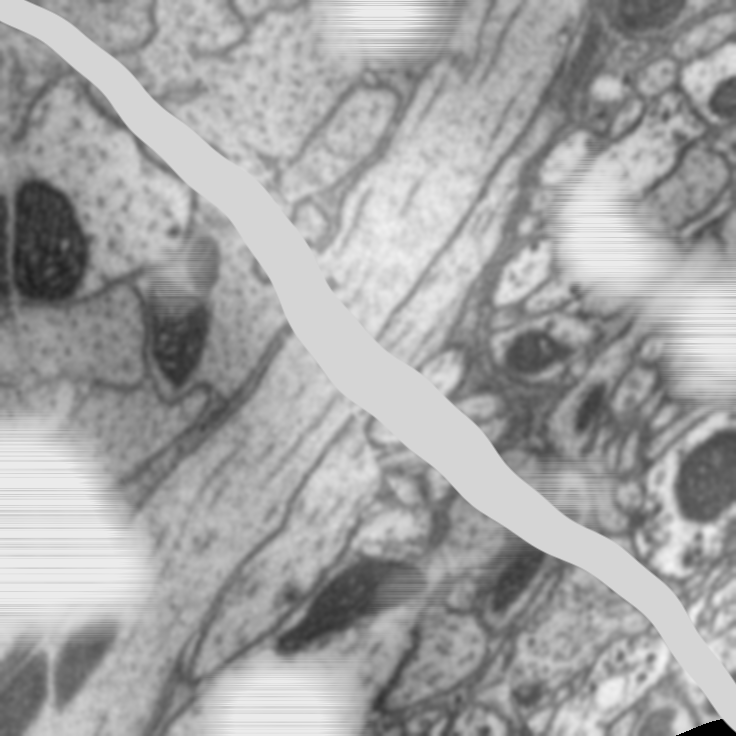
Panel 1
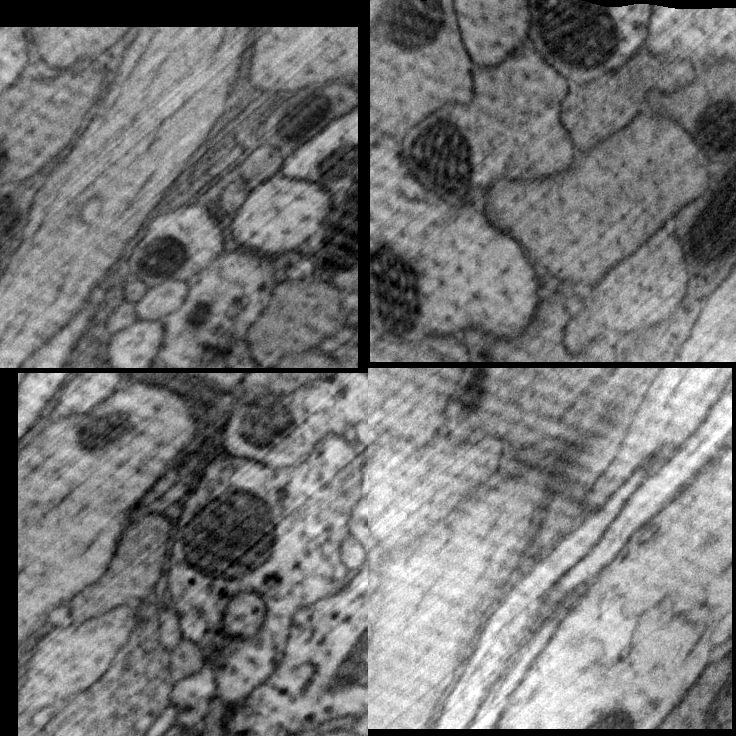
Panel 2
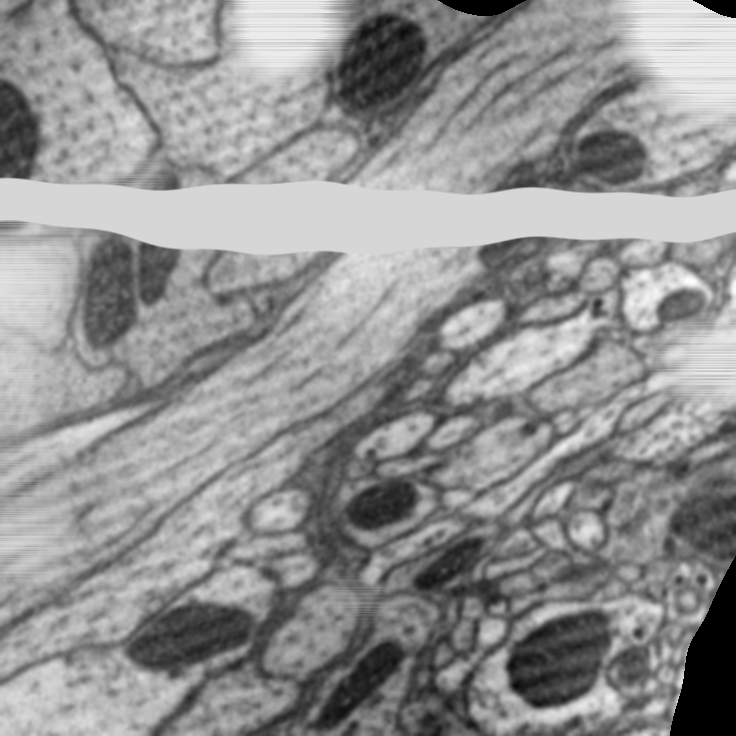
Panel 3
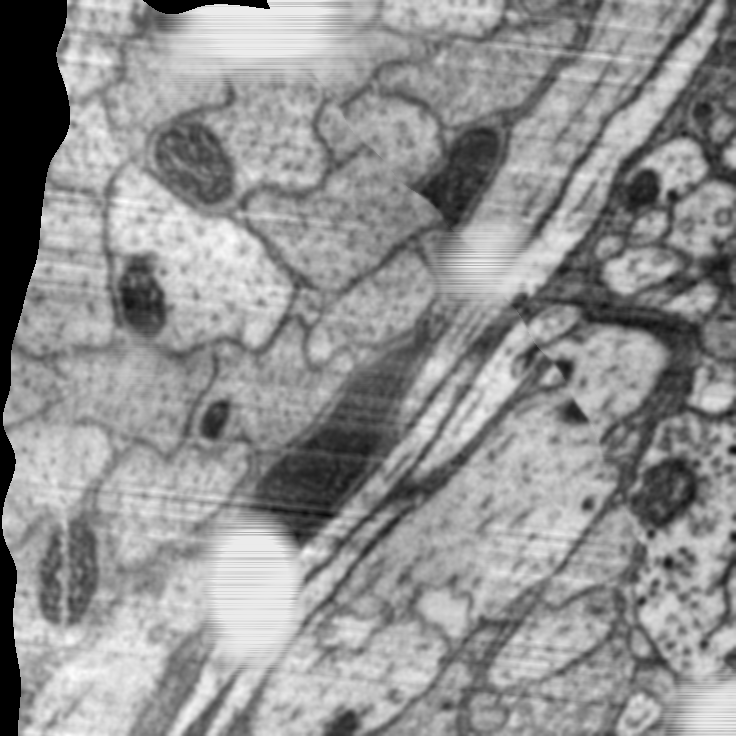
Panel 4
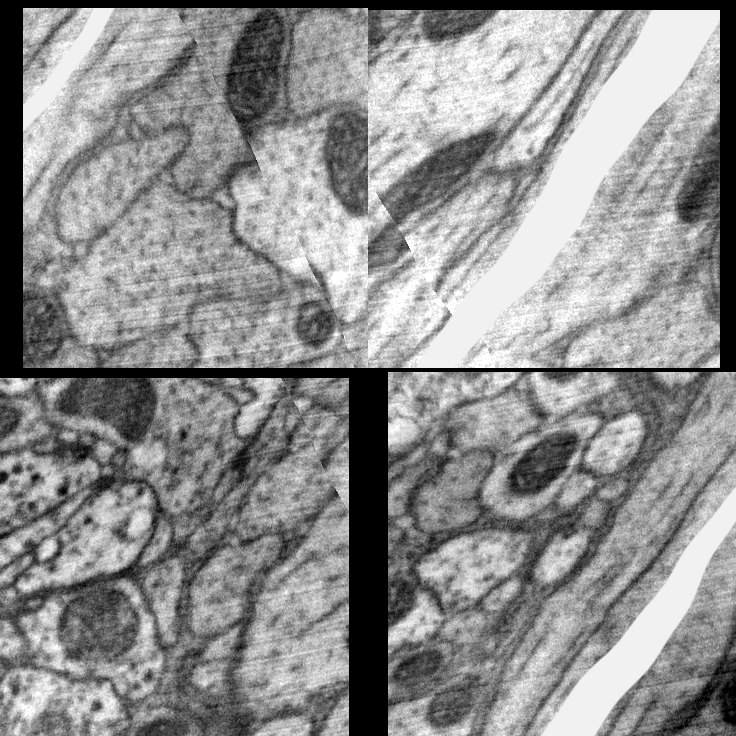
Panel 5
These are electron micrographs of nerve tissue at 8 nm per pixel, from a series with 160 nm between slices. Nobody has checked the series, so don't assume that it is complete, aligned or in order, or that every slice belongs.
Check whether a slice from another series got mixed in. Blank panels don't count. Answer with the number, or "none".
none

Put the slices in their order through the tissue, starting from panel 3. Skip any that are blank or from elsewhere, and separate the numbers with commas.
3, 1, 5, 2, 4

